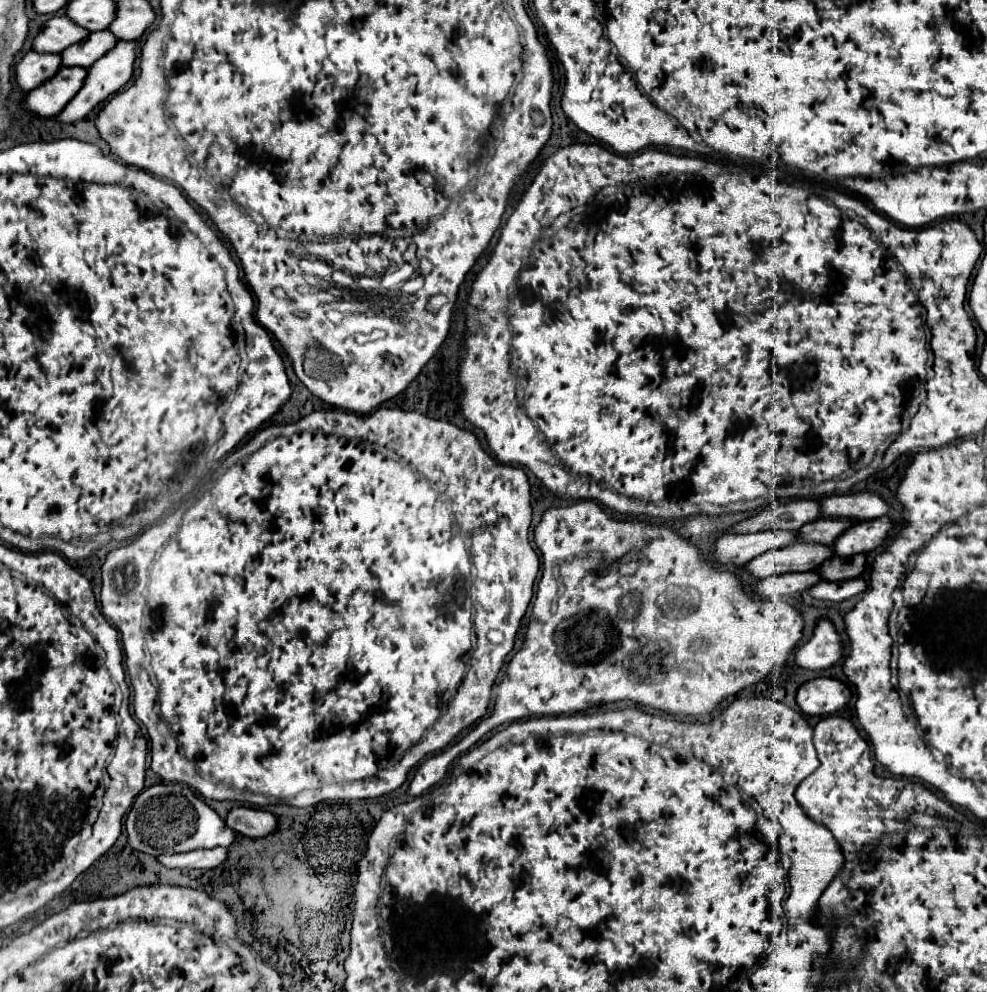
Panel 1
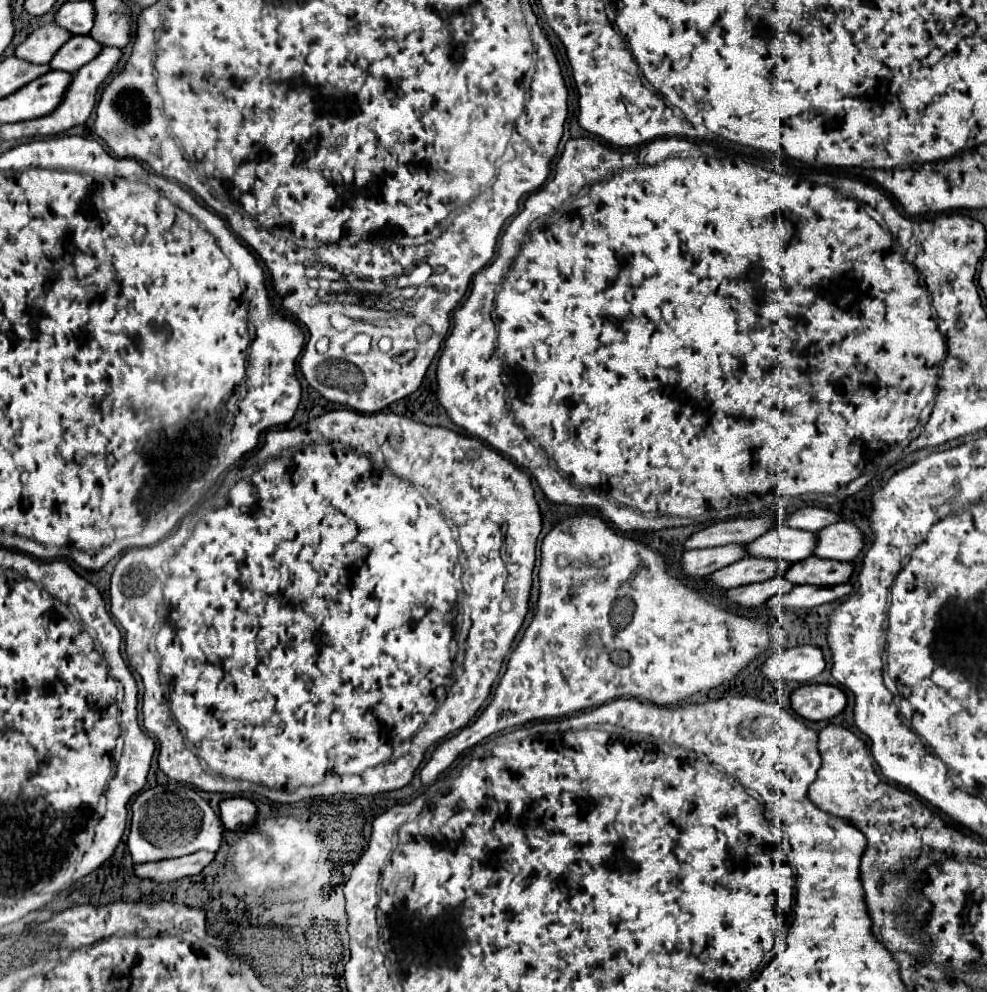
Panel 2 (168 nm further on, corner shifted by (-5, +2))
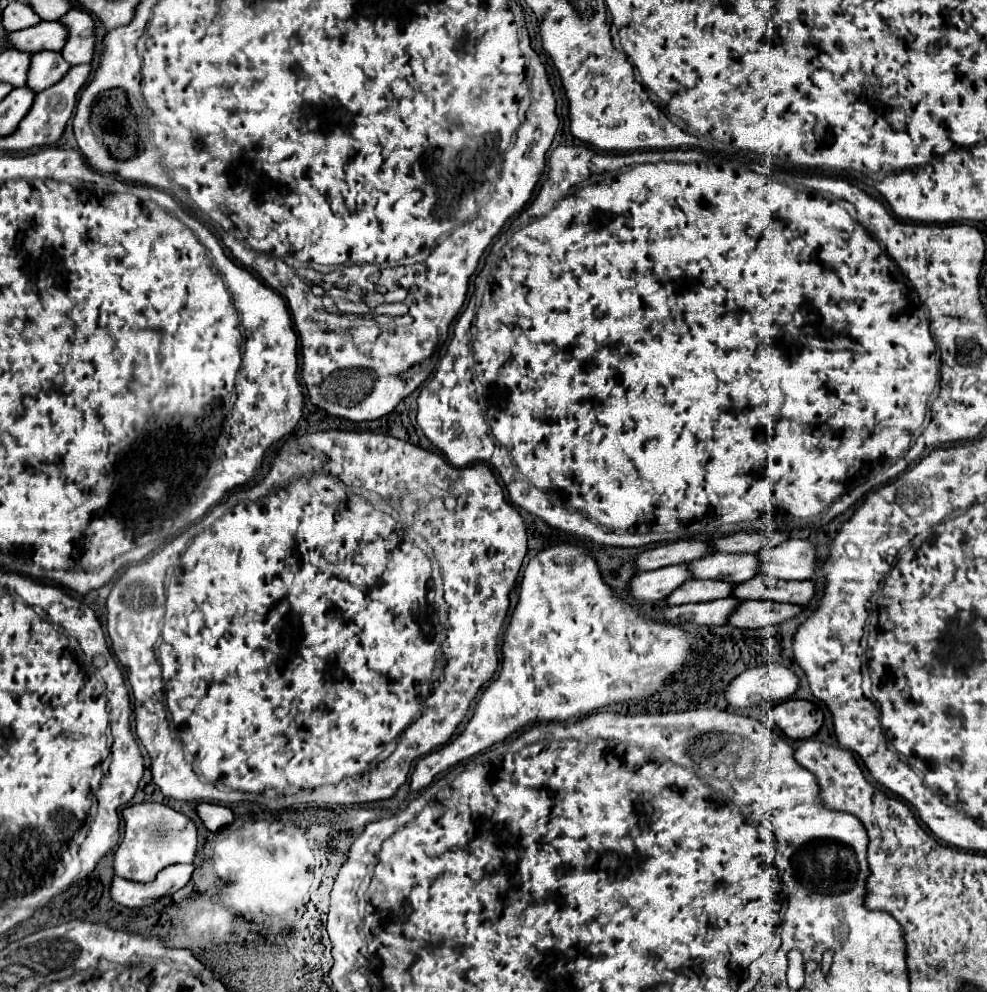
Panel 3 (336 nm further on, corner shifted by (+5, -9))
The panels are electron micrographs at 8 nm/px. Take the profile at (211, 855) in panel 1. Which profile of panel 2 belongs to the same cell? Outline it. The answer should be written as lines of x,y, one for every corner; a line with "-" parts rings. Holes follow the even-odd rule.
194,852
188,856
180,858
170,858
170,860
158,860
158,862
146,862
146,864
136,864
134,872
140,878
150,878
156,882
166,882
166,880
178,880
184,876
194,876
200,874
212,860
214,852

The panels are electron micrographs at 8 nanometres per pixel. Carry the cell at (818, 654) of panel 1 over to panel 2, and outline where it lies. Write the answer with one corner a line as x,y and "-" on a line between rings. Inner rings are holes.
804,644
786,648
768,658
762,672
768,680
796,680
810,682
826,668
824,654
818,646

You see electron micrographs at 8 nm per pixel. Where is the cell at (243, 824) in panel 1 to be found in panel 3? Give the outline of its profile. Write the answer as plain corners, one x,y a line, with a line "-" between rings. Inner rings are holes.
198,803
196,813
202,819
204,827
208,831
218,831
224,825
230,825
234,821
234,813
224,807
224,805
214,805
214,803

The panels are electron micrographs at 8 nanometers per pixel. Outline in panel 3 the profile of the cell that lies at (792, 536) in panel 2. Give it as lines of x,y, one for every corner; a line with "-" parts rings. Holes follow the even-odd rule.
716,553
686,563
692,579
716,579
744,583
756,575
756,557
750,553

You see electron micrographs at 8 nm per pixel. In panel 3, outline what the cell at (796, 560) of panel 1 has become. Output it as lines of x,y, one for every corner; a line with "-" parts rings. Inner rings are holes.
688,579
684,581
670,597
666,597
666,605
684,605
684,603
704,603
722,597
730,597
732,583
724,581
698,581

